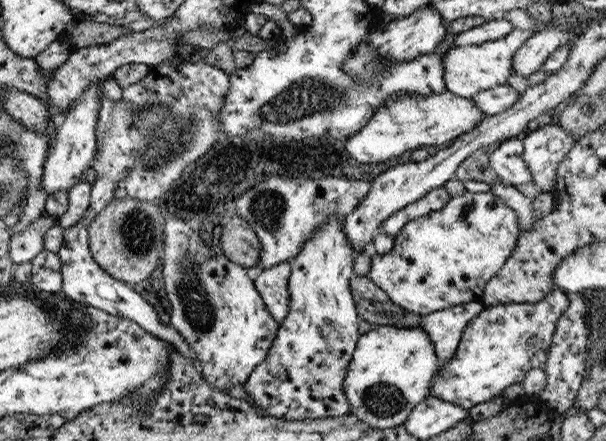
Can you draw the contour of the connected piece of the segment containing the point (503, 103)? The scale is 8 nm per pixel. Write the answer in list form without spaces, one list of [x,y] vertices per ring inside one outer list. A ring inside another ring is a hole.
[[[505,84],[486,91],[479,91],[470,99],[483,114],[493,116],[511,108],[522,94],[509,84]]]

